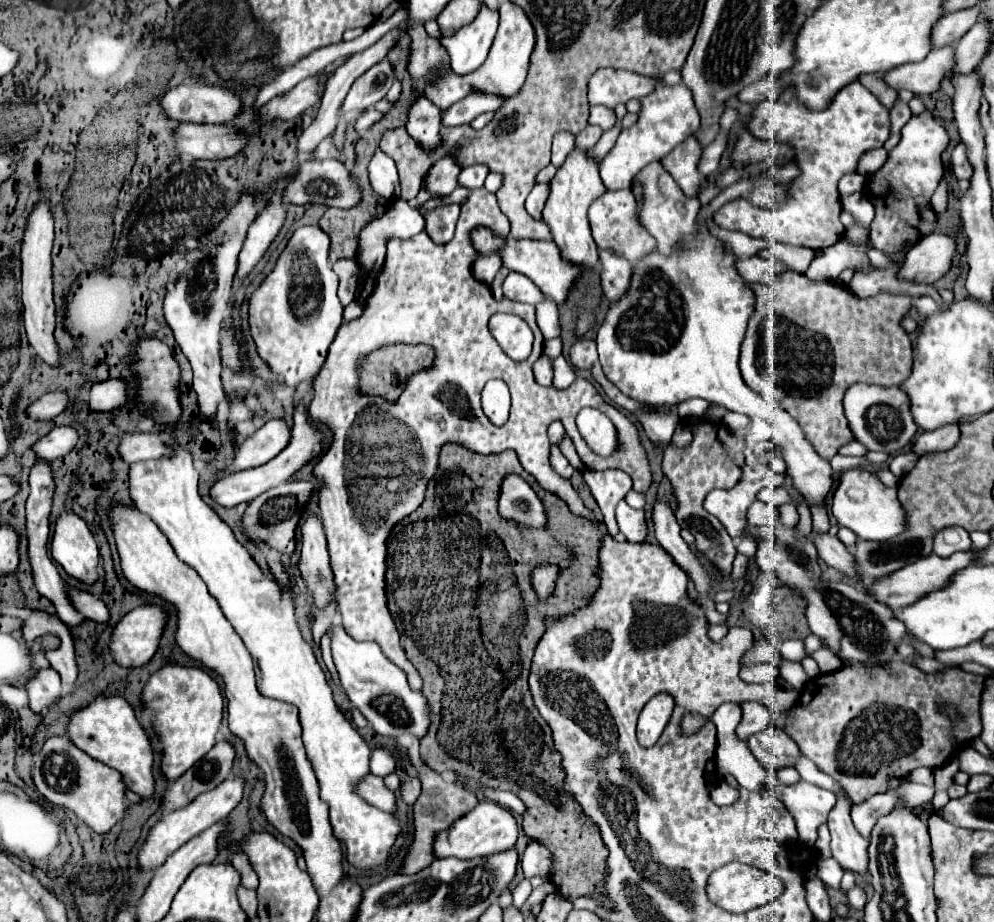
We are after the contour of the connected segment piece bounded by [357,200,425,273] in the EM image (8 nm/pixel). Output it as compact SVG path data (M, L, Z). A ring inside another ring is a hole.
M397 200L383 216L371 220L359 236L357 257L371 273L383 264L385 246L391 238L411 238L425 229L425 218L405 200Z

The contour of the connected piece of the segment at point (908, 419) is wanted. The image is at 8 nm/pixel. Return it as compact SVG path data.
M853 384L845 392L843 406L849 426L855 434L855 440L865 444L869 450L887 450L893 454L903 446L907 446L917 432L917 424L913 422L911 414L909 396L899 386L885 388L879 384Z

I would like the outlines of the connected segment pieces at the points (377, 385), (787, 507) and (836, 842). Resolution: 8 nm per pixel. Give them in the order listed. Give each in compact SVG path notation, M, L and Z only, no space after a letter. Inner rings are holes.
M391 344L369 352L359 360L359 390L365 396L381 396L391 404L397 402L397 398L405 390L409 376L433 366L435 360L433 352L435 350L427 344Z
M783 504L783 506L779 506L779 512L781 512L783 524L787 524L787 526L797 526L799 514L797 514L797 508L795 508L793 504Z
M837 796L837 804L833 806L833 810L829 812L829 832L831 832L831 856L847 870L855 872L857 876L861 876L865 888L871 892L871 874L867 870L867 862L869 862L869 856L867 856L867 846L869 842L865 838L861 838L857 834L857 830L853 828L853 822L851 822L851 816L849 816L849 810L851 810L851 800L847 796Z

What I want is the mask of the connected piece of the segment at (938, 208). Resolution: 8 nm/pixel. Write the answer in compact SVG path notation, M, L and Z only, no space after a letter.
M941 182L939 188L935 190L935 194L933 194L933 198L931 198L931 206L933 206L933 210L935 210L937 214L945 212L945 208L947 208L947 184L945 184L945 182Z

